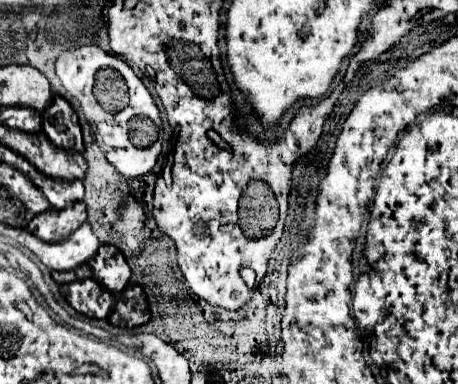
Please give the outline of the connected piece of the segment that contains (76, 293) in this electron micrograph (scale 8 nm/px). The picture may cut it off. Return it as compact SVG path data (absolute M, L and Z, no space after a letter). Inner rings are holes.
M83 279L83 281L73 281L67 287L67 301L69 305L91 317L91 319L105 319L109 317L113 305L115 305L115 297L111 295L111 291L107 291L101 283L93 281L93 279Z

